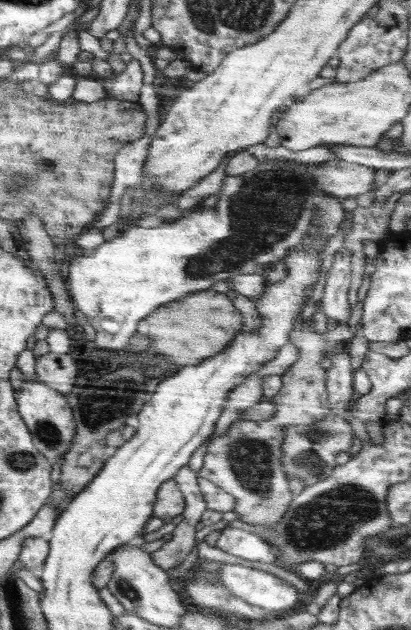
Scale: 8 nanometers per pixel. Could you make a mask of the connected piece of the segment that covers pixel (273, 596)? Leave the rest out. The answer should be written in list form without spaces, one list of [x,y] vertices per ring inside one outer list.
[[[223,563],[217,576],[229,594],[263,610],[285,610],[299,600],[295,586],[267,571]]]

